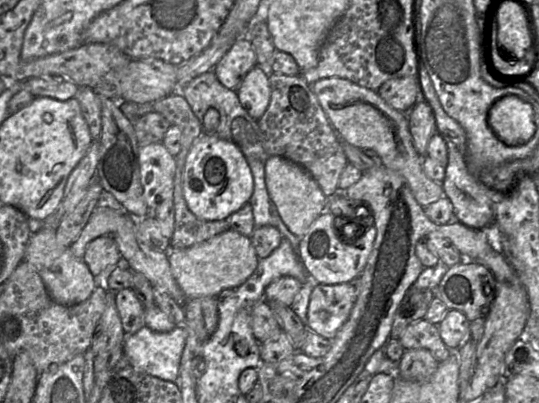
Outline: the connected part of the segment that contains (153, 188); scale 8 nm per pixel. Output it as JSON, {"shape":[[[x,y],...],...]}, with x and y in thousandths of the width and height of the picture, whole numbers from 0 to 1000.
{"shape":[[[297,355],[256,370],[256,404],[265,464],[265,491],[276,521],[308,494],[321,494],[325,390]]]}

